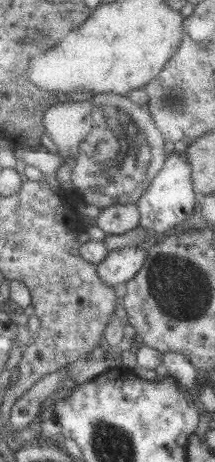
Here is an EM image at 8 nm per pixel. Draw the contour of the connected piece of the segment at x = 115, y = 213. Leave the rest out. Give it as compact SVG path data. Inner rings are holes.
M112 204L101 210L95 219L95 226L106 235L121 235L136 229L140 221L140 212L136 204Z

